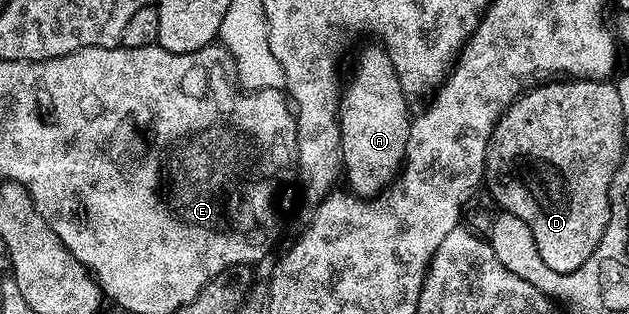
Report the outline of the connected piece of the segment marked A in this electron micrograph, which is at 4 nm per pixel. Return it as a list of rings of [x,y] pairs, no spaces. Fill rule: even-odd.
[[[384,46],[369,47],[357,59],[357,68],[349,79],[349,84],[344,84],[339,95],[337,108],[337,120],[341,130],[341,161],[343,164],[343,179],[348,190],[356,195],[359,191],[365,191],[365,199],[371,199],[381,194],[394,179],[397,178],[405,161],[401,154],[401,147],[407,149],[409,140],[409,115],[410,100],[405,94],[403,85],[395,73],[395,65],[391,61],[389,52]]]

